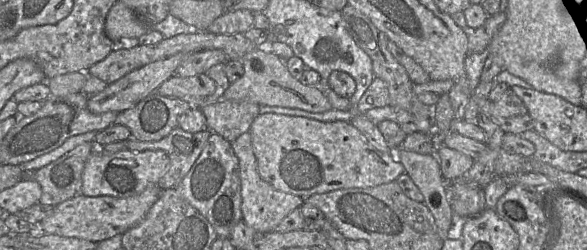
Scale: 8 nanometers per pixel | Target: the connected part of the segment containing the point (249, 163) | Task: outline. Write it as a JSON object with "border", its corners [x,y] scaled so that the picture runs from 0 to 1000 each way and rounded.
{"border":[[[424,524],[411,536],[397,564],[394,588],[407,644],[412,880],[438,932],[465,928],[474,896],[496,844],[511,832],[520,800],[509,784],[470,760],[445,716]]]}

